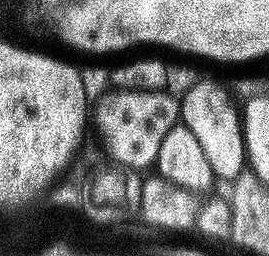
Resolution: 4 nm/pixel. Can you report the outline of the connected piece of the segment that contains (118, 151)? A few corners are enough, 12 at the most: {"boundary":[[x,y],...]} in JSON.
{"boundary":[[112,89],[93,112],[97,138],[117,162],[154,163],[151,132],[181,116],[176,95]]}

